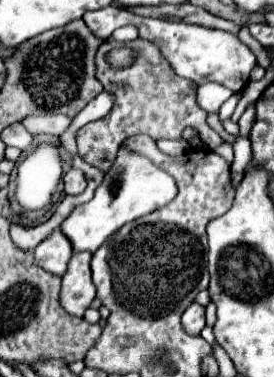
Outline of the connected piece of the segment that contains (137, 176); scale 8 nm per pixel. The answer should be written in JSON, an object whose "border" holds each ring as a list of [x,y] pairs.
{"border":[[[120,147],[118,157],[112,169],[106,173],[102,185],[96,189],[92,201],[78,205],[60,225],[60,231],[72,243],[72,249],[94,253],[110,235],[114,235],[122,225],[148,215],[164,205],[168,205],[176,197],[174,177],[156,167],[148,157],[136,155],[124,147]]]}

